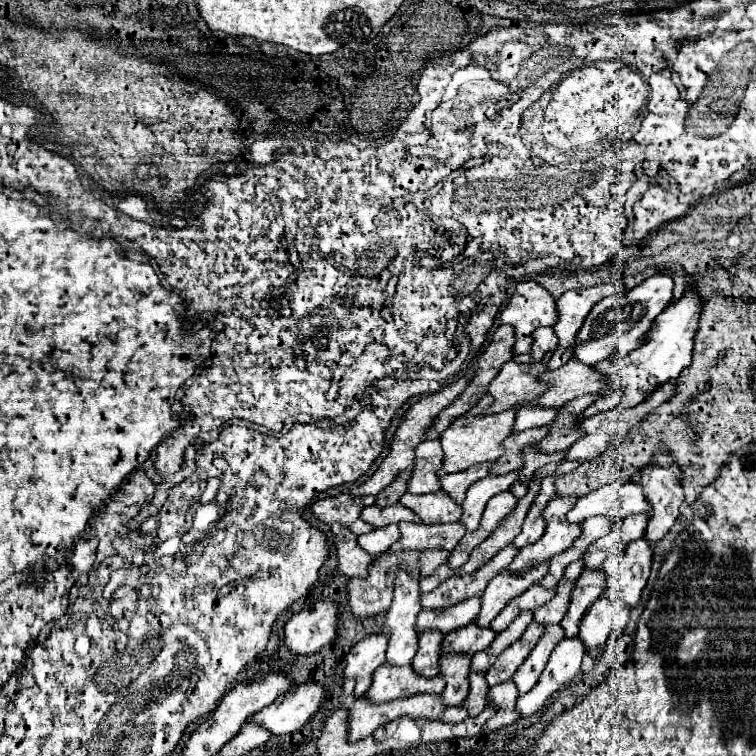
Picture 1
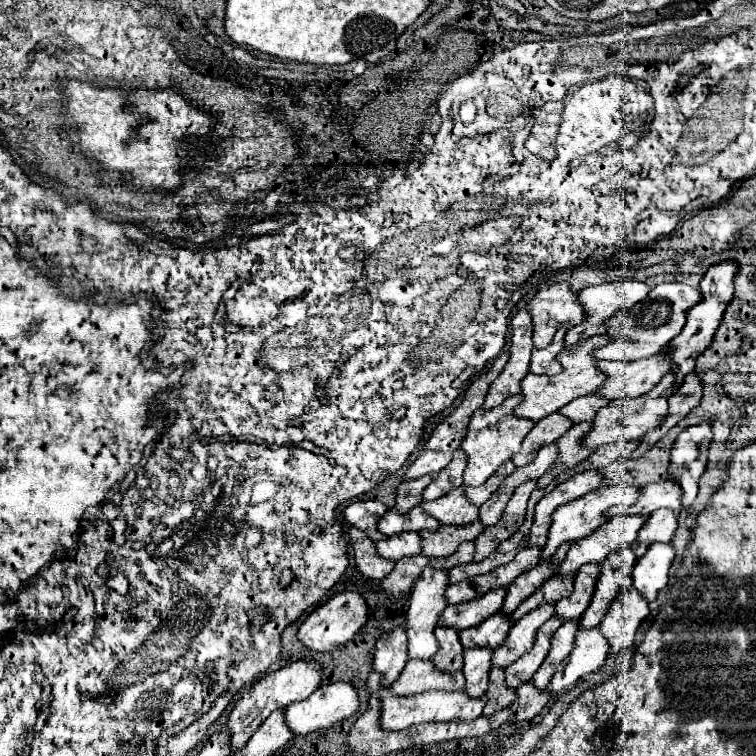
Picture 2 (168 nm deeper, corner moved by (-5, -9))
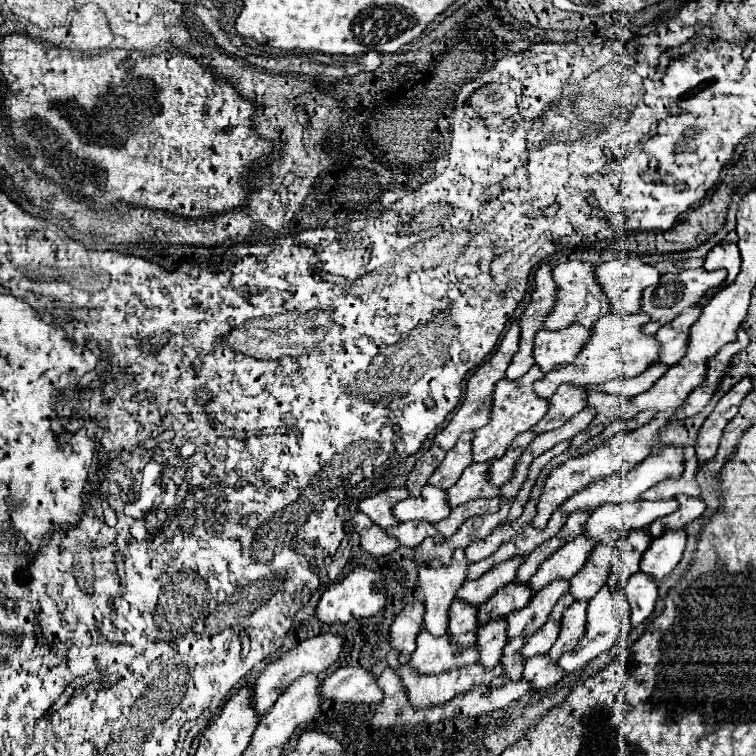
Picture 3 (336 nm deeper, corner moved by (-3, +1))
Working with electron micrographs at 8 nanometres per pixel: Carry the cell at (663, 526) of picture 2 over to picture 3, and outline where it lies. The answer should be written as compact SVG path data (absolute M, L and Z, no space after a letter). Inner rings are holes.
M678 496L678 510L674 514L664 516L664 524L672 530L676 528L684 528L688 522L692 522L694 518L702 516L706 504L700 502L700 498L692 498L692 496Z

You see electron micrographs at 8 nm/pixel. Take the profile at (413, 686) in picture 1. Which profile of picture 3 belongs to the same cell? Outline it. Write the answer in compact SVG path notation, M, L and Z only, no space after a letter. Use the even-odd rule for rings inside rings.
M422 630L416 638L416 650L410 658L410 668L416 674L442 674L470 666L478 660L474 648L458 648L450 644L448 634L436 638L430 632Z

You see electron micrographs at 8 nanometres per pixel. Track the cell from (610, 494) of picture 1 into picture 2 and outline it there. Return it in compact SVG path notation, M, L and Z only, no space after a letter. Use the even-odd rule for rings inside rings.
M674 480L648 484L642 492L644 494L638 498L638 502L630 506L630 514L648 516L658 508L672 508L676 512L682 510L682 490Z

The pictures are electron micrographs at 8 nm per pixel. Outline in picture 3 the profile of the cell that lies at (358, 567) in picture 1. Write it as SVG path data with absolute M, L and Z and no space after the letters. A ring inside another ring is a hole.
M358 512L354 516L354 530L360 534L360 546L374 558L382 558L392 554L398 548L398 540L386 536L382 528L378 528L366 514Z

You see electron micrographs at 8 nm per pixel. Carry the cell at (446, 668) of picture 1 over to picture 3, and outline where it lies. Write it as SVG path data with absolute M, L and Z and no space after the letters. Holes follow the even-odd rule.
M490 622L490 626L480 626L476 634L478 664L484 668L494 668L500 662L502 646L506 644L506 622Z

